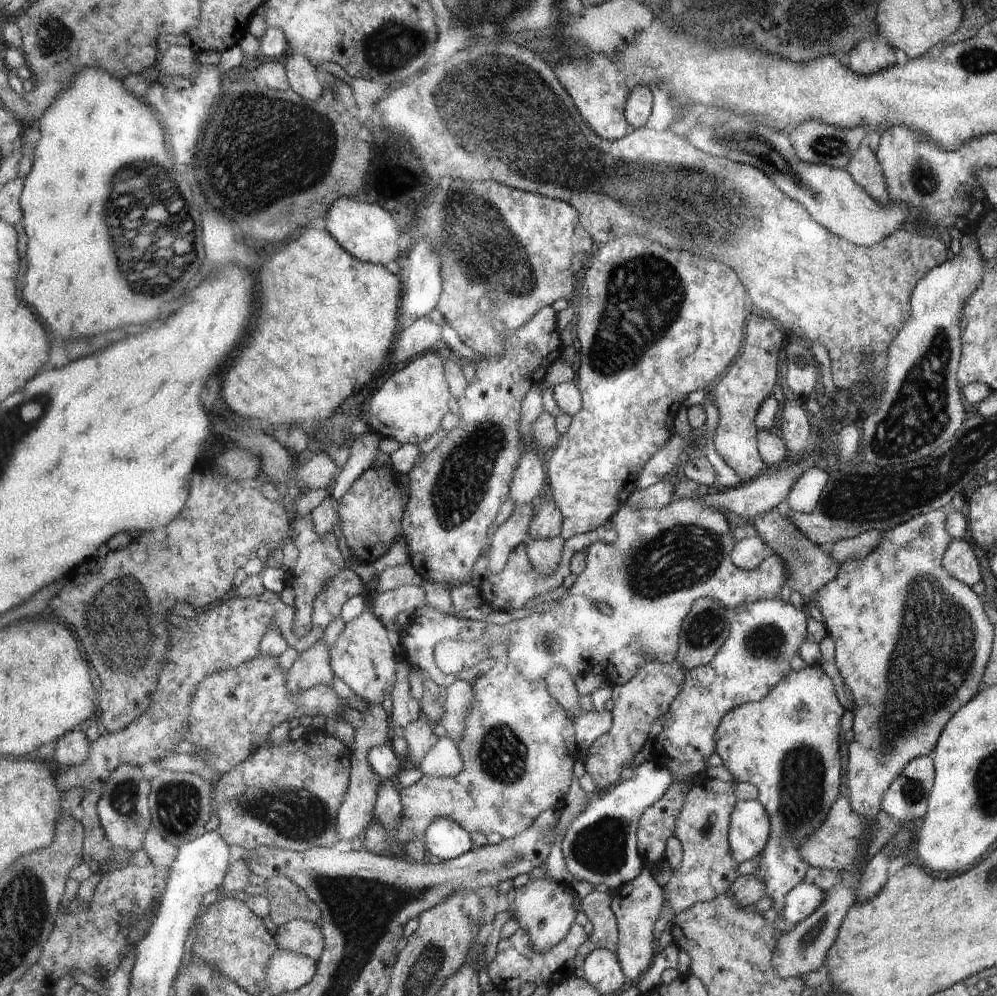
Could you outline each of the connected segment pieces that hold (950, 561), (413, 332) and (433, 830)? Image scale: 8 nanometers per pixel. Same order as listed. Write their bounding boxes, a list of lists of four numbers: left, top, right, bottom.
[[942,539,981,587],[392,316,442,367],[423,818,476,861]]

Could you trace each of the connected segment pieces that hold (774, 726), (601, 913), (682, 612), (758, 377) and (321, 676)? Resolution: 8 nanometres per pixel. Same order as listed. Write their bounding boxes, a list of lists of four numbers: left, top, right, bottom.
[[714,666,845,917],[575,888,619,978],[504,496,786,685],[709,314,785,484],[288,641,335,693]]

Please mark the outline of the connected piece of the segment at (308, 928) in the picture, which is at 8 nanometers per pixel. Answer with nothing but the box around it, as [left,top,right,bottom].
[275,919,326,961]

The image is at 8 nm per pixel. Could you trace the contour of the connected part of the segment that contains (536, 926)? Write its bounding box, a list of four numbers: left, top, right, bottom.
[503,879,577,953]

